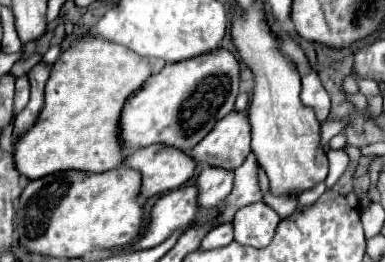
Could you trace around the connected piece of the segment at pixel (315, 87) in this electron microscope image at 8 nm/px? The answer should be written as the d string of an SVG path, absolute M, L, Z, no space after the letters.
M315 71L305 73L303 75L303 89L301 89L301 101L311 107L317 113L319 121L325 121L331 109L331 99L327 95L327 91L323 89L319 77Z

